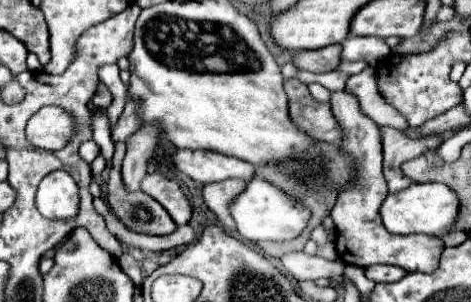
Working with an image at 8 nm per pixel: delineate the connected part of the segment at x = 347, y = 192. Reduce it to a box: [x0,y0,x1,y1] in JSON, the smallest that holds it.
[330,92,444,272]

